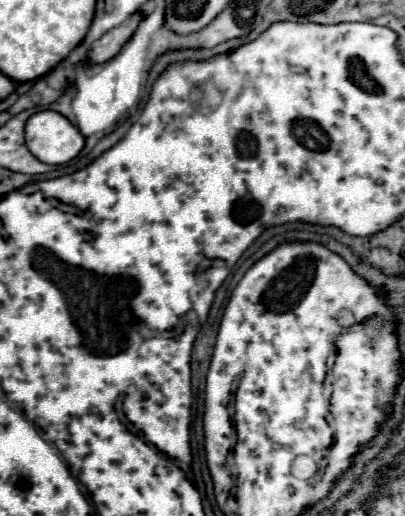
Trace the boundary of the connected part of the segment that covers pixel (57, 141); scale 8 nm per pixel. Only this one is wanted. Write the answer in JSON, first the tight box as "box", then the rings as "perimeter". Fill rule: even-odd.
{"box":[26,110,84,164],"perimeter":[[[40,110],[26,124],[28,150],[44,164],[64,164],[84,146],[84,136],[74,124],[54,110]]]}

